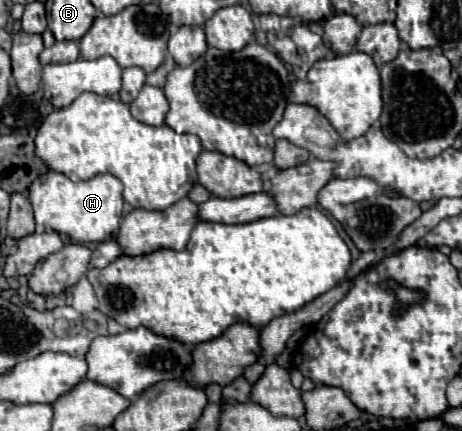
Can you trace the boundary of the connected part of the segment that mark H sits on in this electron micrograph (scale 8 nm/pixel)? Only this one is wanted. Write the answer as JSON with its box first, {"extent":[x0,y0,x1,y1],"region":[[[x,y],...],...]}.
{"extent":[30,171,122,243],"region":[[[48,171],[30,185],[30,203],[38,225],[44,225],[56,233],[68,235],[76,243],[100,243],[106,241],[122,219],[122,183],[114,175],[98,175],[88,181],[70,181],[64,173]]]}

